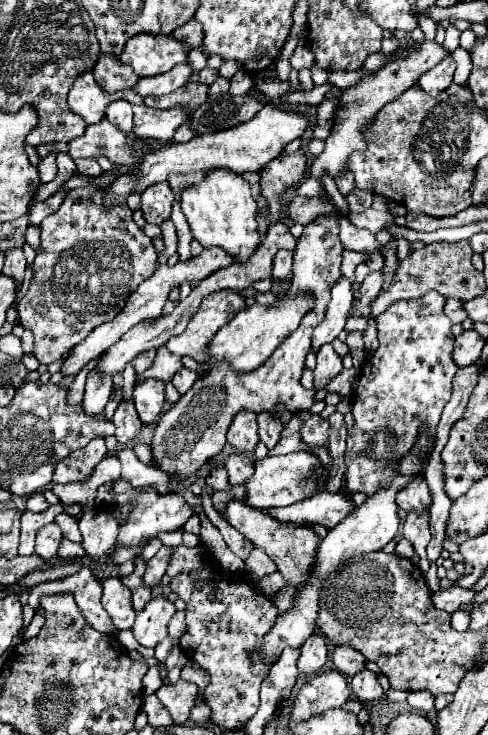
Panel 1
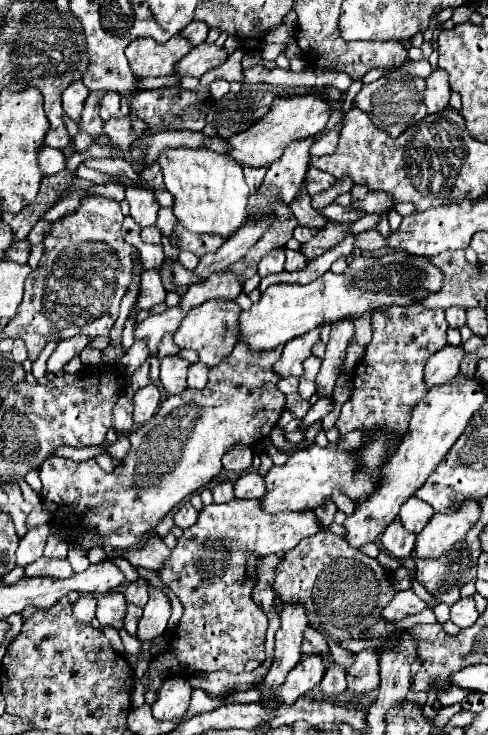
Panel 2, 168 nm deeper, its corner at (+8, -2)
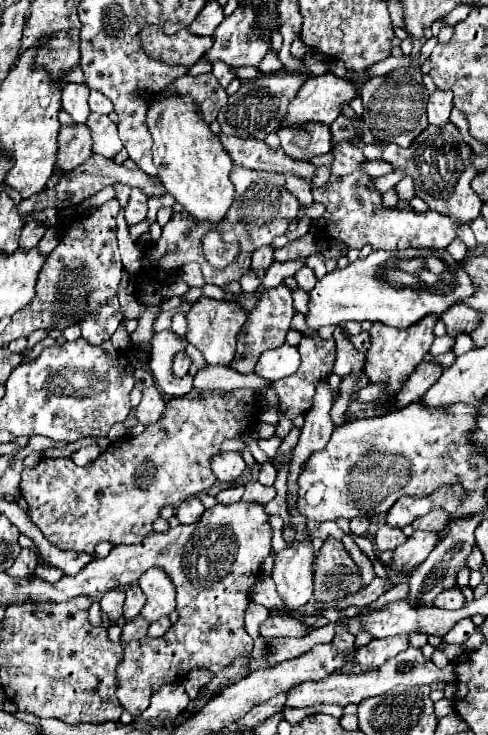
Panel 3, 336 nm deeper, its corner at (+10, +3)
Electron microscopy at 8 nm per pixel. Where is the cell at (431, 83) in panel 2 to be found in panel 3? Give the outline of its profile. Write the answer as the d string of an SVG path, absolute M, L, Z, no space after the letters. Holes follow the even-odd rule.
M437 89L427 103L427 117L429 123L435 127L445 127L449 123L449 113L453 109L453 93Z

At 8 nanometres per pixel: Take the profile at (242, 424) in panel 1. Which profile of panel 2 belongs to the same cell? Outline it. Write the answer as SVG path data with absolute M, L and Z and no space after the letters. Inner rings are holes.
M235 444L235 448L231 448L231 452L223 456L223 468L239 474L251 466L251 460L253 460L253 448L247 448L245 444Z

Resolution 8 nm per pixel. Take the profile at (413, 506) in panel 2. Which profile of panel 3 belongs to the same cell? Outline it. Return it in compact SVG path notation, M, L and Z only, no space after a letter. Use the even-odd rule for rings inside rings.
M433 507L425 517L413 521L413 529L429 529L433 533L443 535L443 531L447 529L447 523L449 523L449 513L441 511L439 507Z

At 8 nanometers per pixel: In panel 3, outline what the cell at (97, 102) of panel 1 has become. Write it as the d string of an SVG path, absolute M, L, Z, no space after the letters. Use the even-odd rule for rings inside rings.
M65 83L63 87L63 109L75 119L75 123L85 123L89 117L89 89L79 83Z

